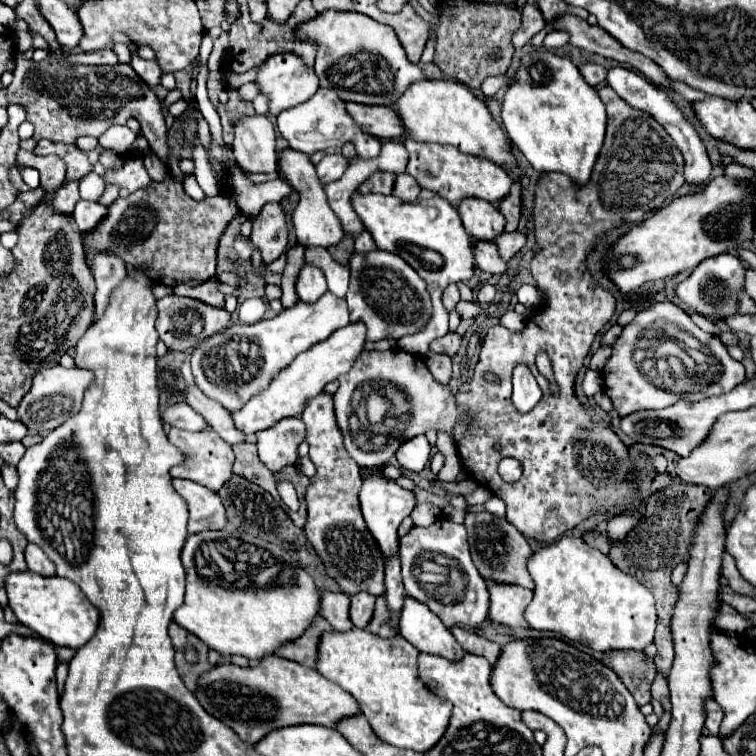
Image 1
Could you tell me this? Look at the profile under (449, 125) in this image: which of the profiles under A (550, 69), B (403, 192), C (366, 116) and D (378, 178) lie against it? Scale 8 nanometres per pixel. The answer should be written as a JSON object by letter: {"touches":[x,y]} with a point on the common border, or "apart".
{"A":{"touches":[507,136]},"B":"apart","C":{"touches":[400,121]},"D":"apart"}

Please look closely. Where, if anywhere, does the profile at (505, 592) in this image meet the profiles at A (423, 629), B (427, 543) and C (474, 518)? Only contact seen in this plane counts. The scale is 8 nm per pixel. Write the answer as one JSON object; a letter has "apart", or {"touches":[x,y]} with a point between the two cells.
{"A":"apart","B":{"touches":[488,597]},"C":{"touches":[509,583]}}

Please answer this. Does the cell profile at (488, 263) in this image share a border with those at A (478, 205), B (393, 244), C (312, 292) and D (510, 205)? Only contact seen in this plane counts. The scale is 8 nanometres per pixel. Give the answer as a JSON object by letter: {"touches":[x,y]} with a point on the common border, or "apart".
{"A":{"touches":[484,240]},"B":{"touches":[472,255]},"C":"apart","D":"apart"}

